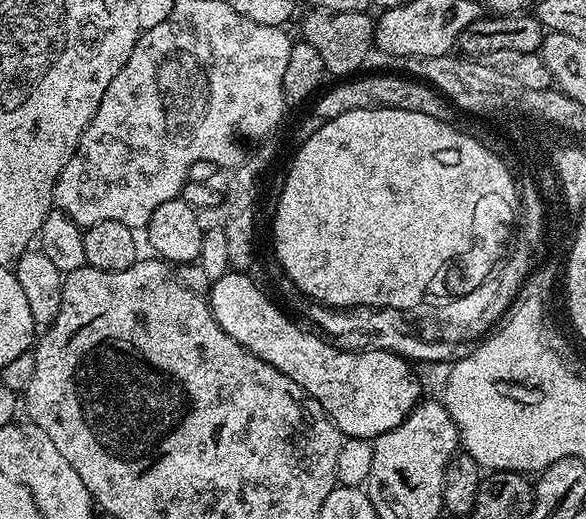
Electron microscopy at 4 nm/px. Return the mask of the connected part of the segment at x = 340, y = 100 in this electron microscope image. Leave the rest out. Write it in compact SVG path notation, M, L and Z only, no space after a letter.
M360 73L355 77L333 82L336 84L332 88L329 86L315 100L315 103L317 102L316 107L314 107L315 115L327 121L334 117L342 117L342 113L350 113L354 109L389 107L390 109L402 109L410 113L426 113L426 117L434 117L443 123L455 124L457 122L457 108L449 100L445 99L436 88L428 86L427 83L415 77L409 77L404 73L401 73L401 75L364 74Z

